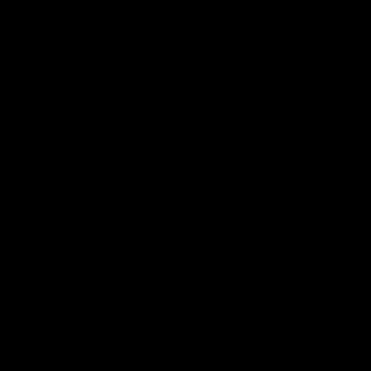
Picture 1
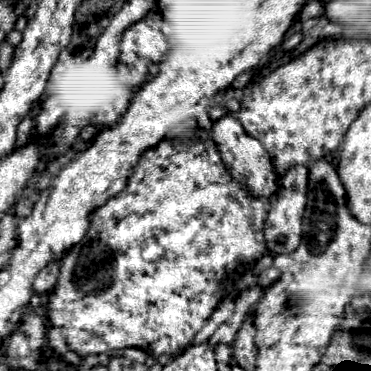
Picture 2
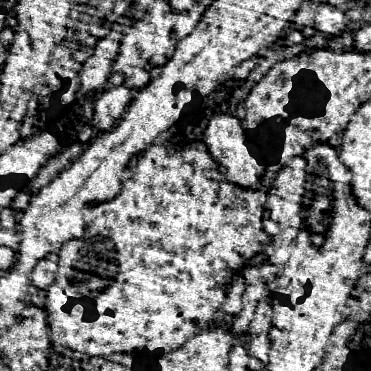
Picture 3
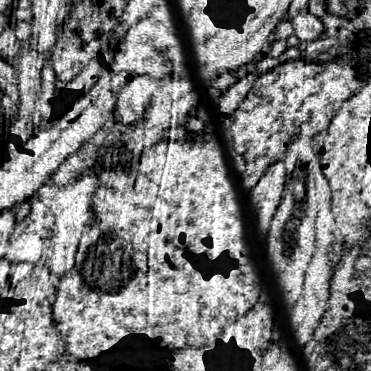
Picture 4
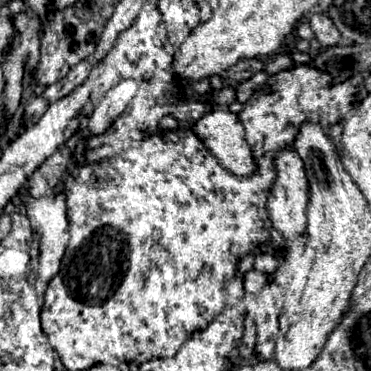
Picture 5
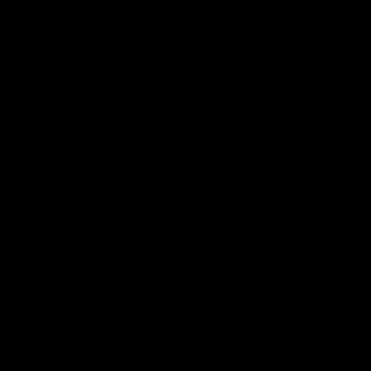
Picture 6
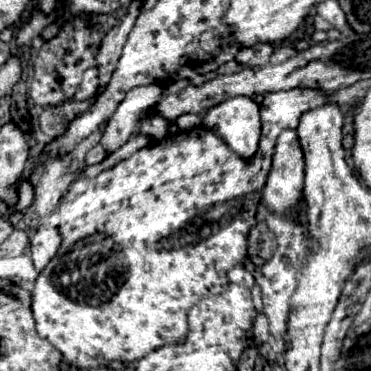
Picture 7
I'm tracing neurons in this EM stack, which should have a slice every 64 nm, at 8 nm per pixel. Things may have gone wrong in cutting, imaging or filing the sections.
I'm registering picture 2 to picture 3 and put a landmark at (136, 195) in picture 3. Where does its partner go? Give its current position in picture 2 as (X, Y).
(136, 190)

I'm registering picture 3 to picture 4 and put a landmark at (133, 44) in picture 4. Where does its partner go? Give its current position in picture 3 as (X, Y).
(125, 55)

